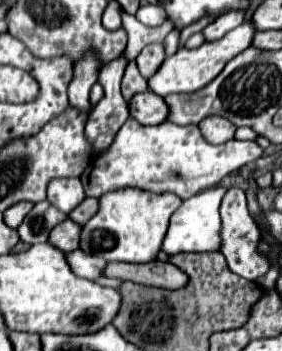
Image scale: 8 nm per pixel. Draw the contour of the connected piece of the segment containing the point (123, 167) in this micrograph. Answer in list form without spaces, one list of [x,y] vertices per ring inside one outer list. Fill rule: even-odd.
[[[129,118],[117,132],[113,144],[91,162],[85,194],[99,198],[105,192],[123,186],[137,186],[151,192],[169,190],[187,200],[205,188],[217,186],[223,176],[239,170],[249,162],[255,162],[261,156],[263,148],[257,142],[233,138],[225,144],[213,146],[203,140],[199,126],[179,126],[173,122],[143,126]]]

